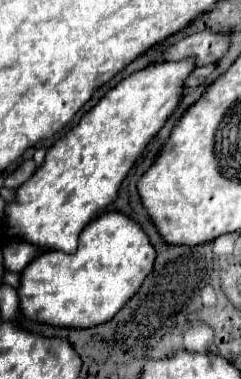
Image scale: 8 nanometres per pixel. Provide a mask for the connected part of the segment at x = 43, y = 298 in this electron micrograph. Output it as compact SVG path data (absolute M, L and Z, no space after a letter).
M117 211L103 213L81 231L79 247L73 255L67 255L63 251L43 251L21 271L21 283L17 287L21 313L31 321L47 323L53 327L89 329L107 323L141 287L143 279L153 269L153 261L155 261L155 249L149 243L141 225L137 225L135 221L127 219Z

